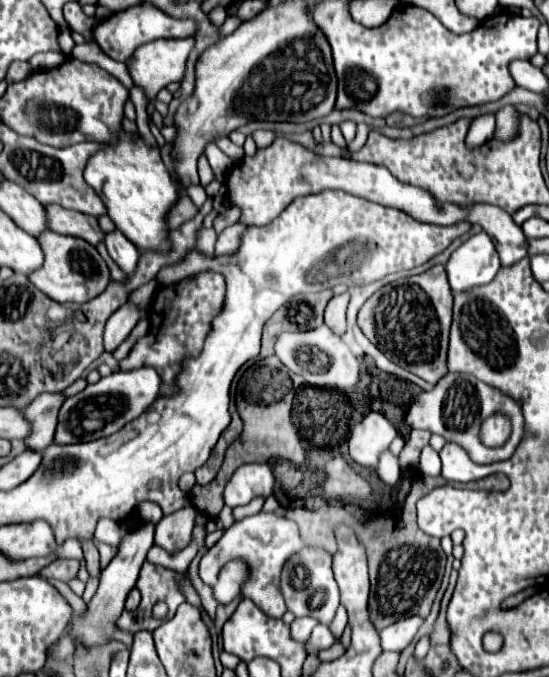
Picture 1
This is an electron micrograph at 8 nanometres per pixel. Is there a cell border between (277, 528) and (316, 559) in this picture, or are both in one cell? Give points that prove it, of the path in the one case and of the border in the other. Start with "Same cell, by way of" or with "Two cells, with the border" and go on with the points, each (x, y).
Two cells, with the border (288, 610), (283, 593), (280, 591), (280, 577), (284, 565), (296, 553), (313, 547)

